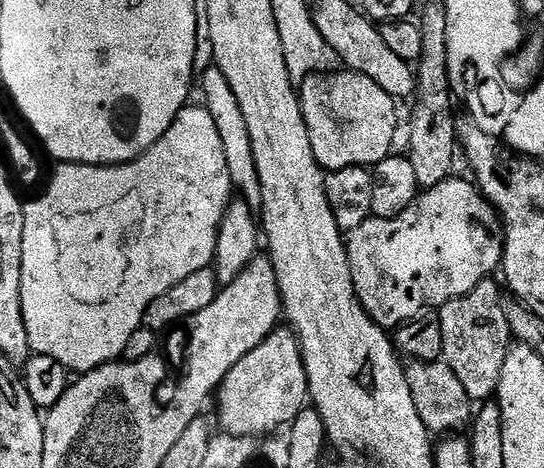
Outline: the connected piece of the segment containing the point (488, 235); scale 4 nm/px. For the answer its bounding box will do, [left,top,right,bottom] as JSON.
[346,175,504,331]

